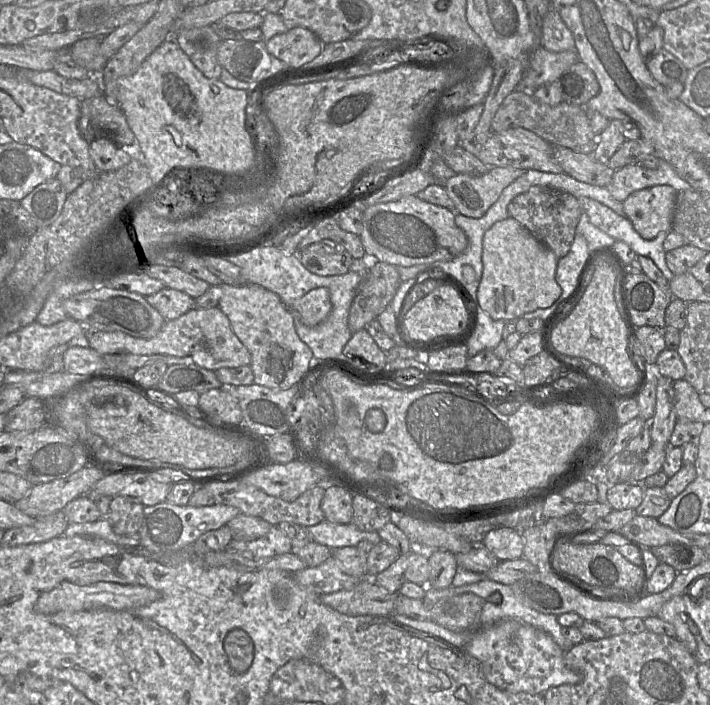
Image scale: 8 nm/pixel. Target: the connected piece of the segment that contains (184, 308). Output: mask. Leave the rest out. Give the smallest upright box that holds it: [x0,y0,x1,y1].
[145,287,195,321]

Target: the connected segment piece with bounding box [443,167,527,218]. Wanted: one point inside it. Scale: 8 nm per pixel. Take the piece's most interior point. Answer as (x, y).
(473, 196)

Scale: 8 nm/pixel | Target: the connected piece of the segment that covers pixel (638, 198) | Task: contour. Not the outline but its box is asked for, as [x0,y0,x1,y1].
[622,185,678,240]

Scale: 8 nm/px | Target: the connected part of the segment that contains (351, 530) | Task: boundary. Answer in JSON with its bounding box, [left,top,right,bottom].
[308,519,381,550]

